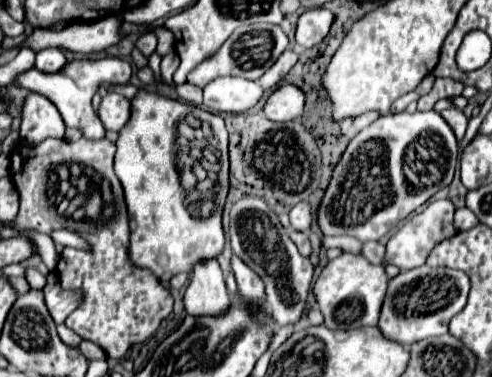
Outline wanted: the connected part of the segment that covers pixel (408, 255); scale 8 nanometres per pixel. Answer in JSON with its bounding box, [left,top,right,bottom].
[383,201,455,271]

